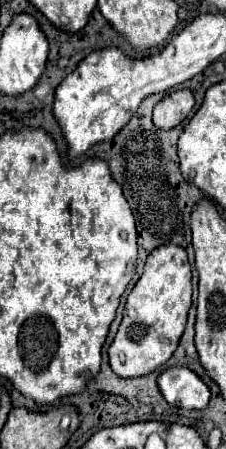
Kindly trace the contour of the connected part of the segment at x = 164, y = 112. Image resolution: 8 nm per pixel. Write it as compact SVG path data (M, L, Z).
M180 89L172 91L164 99L160 99L154 107L154 123L162 129L172 129L180 121L188 117L188 113L194 107L194 95L190 89Z

